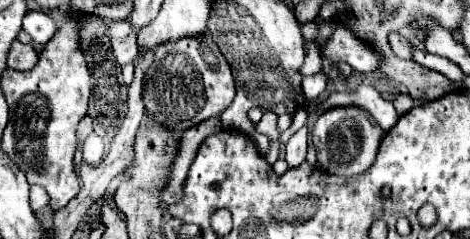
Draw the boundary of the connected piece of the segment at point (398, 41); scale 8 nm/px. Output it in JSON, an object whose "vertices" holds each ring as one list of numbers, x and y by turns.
{"vertices":[[392,32,389,35,389,43,395,54,402,59,409,59,409,53,412,46,407,39,398,32]]}

